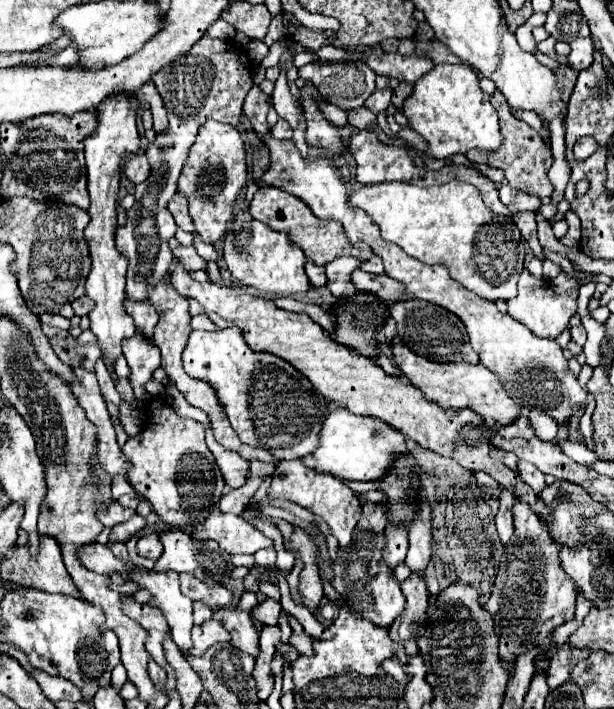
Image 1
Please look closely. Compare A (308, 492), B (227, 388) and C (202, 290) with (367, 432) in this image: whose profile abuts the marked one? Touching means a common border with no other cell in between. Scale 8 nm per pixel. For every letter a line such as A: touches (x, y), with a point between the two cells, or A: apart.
A: touches (329, 474)
B: touches (320, 430)
C: touches (372, 416)

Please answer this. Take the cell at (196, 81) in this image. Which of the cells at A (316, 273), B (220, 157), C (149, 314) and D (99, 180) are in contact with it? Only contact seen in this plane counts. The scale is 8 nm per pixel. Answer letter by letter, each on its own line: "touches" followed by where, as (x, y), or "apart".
A: apart
B: touches (194, 142)
C: touches (136, 301)
D: touches (125, 258)

